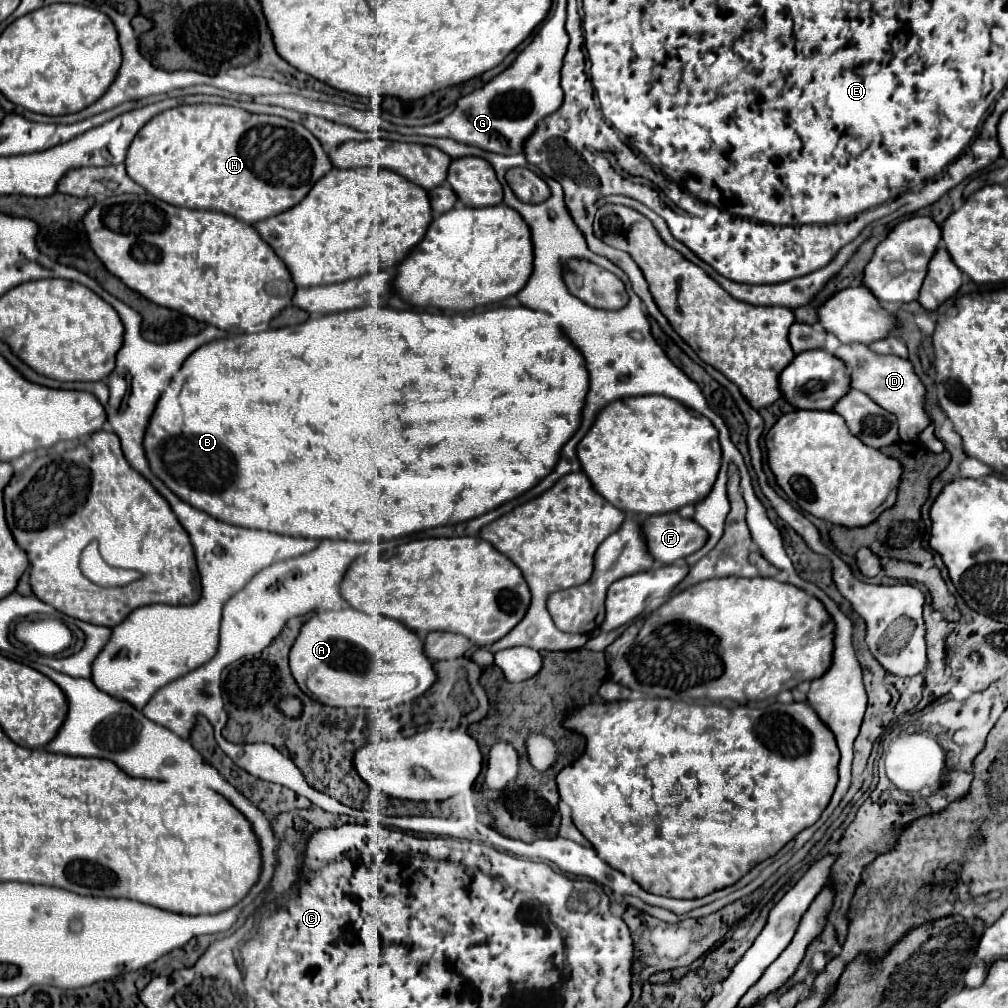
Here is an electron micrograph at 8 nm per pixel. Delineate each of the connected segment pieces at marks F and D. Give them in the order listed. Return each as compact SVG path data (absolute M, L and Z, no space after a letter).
M679 513L653 515L647 517L643 525L649 553L653 553L655 561L665 565L689 557L707 541L705 529L693 519L683 519Z
M841 345L835 351L835 355L847 363L849 375L853 377L853 389L867 393L873 401L877 401L877 405L881 405L883 409L891 411L897 417L901 441L905 443L917 441L919 433L931 425L931 419L923 405L925 385L917 377L911 361L893 355L875 355L873 351L869 351L867 345Z

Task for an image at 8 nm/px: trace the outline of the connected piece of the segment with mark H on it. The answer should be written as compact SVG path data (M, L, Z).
M179 105L153 117L129 145L125 159L129 177L151 195L175 207L227 213L255 225L295 207L311 187L333 169L317 137L301 123L275 115L255 115L227 105Z

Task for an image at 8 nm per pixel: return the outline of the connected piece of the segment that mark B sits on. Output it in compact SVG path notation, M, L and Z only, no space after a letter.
M361 307L361 309L351 309L345 313L331 313L331 315L321 315L321 317L311 317L305 323L293 325L293 327L281 327L281 329L271 329L271 331L263 331L263 333L253 333L253 335L239 335L233 339L217 339L211 341L203 347L199 347L193 355L187 357L187 361L183 363L183 367L179 369L179 373L173 377L173 381L169 383L169 387L165 389L165 393L161 395L157 409L151 417L147 435L145 435L145 451L149 457L149 465L153 469L153 473L157 477L161 477L161 481L173 491L177 493L183 501L187 501L189 505L209 513L211 517L225 521L225 523L233 523L239 527L253 527L253 529L263 529L263 531L273 531L279 535L291 535L291 537L309 537L309 539L347 539L347 541L389 541L389 539L397 539L403 535L411 535L417 533L421 529L431 529L431 527L439 527L439 525L453 525L453 523L461 523L461 521L469 521L473 517L479 517L481 513L487 513L515 497L519 497L521 493L529 491L531 487L535 487L541 479L545 479L553 467L559 461L559 453L563 449L563 445L573 437L573 433L579 429L581 425L581 413L585 407L585 397L587 397L587 389L589 389L589 373L585 367L585 357L581 355L581 351L577 351L577 347L573 347L573 341L565 335L565 331L551 323L551 317L541 313L541 311L533 311L527 307L497 307L493 311L485 311L485 313L477 313L471 317L465 315L445 315L445 313L419 313L415 309L393 309L393 307Z

